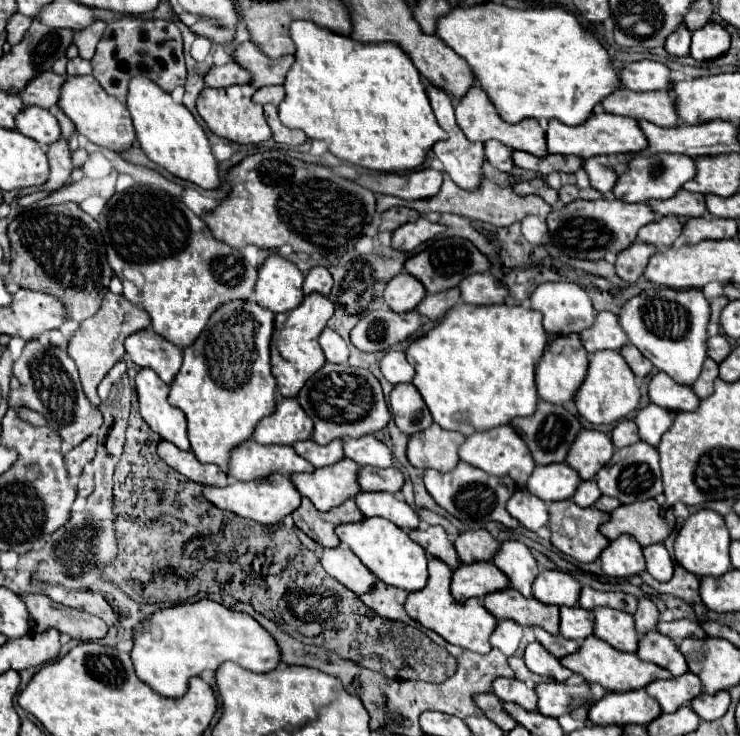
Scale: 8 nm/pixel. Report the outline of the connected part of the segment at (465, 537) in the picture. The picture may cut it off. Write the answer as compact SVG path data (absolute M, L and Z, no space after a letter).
M484 528L466 530L466 532L458 534L458 538L454 540L458 558L466 564L480 562L480 560L492 560L498 546L500 546L500 542Z

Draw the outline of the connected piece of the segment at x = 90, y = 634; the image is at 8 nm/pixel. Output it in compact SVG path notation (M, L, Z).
M20 594L20 598L30 612L32 632L56 628L76 640L96 640L104 638L108 632L108 626L98 616L58 604L44 594Z

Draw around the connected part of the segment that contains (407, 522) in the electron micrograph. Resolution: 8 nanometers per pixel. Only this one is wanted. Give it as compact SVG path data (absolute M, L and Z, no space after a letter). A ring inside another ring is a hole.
M360 492L354 496L354 502L358 504L360 512L370 518L370 516L382 516L390 522L394 522L398 528L412 530L418 528L420 518L418 514L396 494L386 494L386 492Z

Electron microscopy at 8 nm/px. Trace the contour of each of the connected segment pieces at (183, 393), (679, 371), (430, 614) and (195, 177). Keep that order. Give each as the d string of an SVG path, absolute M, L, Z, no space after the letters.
M232 300L232 302L226 302L222 304L208 320L206 328L202 330L202 334L198 336L198 340L194 340L194 344L190 344L190 348L184 348L182 354L184 354L184 362L182 362L182 368L178 372L178 376L174 378L174 382L170 384L170 394L168 394L168 402L176 408L180 408L184 414L186 414L186 420L188 420L188 440L192 444L192 452L196 454L196 458L200 462L212 462L212 464L218 464L224 472L228 470L228 456L230 456L230 450L234 446L238 446L240 442L252 438L252 432L254 432L254 426L256 422L262 418L262 416L268 416L274 406L276 406L276 380L272 378L270 374L270 336L272 336L272 328L274 328L274 314L266 308L262 308L258 302L252 302L252 300Z
M658 288L642 292L630 298L620 314L620 326L628 334L630 342L662 372L670 374L678 384L692 386L702 372L702 364L708 352L708 322L710 304L704 294L696 288L692 290L672 290Z
M432 558L432 562L428 562L426 588L422 588L418 592L410 592L406 596L404 608L412 620L420 622L424 628L438 632L450 644L456 644L456 646L472 650L472 652L488 654L490 652L488 638L490 638L492 630L496 628L496 618L490 616L490 612L486 612L480 598L470 598L466 602L454 600L450 596L450 578L452 578L450 566L438 558Z
M136 76L128 86L126 108L132 116L138 144L154 164L162 166L172 176L198 184L200 188L218 186L218 162L212 156L206 132L184 104L176 104L172 96L158 88L158 84L154 84L152 80Z

